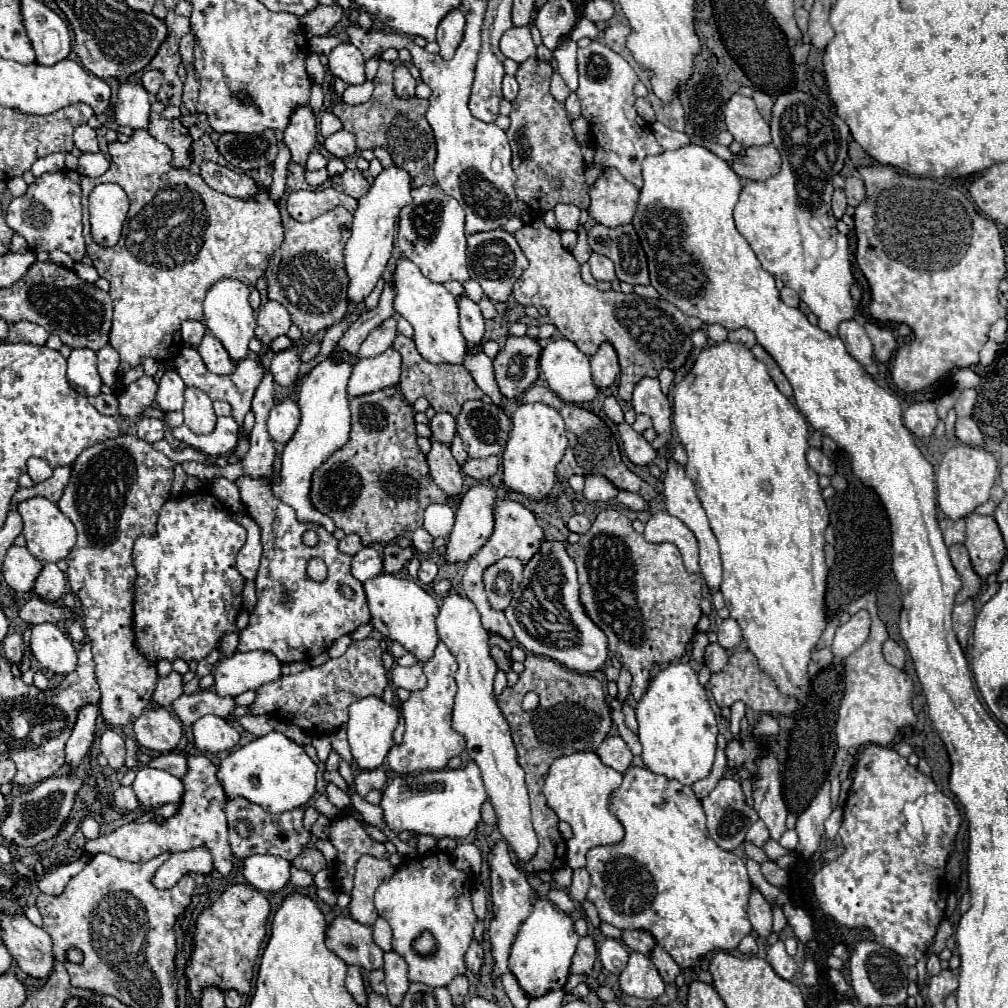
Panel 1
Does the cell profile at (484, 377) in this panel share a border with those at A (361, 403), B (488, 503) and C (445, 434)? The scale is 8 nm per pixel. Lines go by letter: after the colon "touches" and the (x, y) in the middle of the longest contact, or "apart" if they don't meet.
A: apart
B: apart
C: apart

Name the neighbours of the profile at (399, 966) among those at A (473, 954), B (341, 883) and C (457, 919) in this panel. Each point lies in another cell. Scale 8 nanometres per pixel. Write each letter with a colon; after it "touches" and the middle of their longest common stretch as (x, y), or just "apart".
A: apart
B: apart
C: touches (405, 961)

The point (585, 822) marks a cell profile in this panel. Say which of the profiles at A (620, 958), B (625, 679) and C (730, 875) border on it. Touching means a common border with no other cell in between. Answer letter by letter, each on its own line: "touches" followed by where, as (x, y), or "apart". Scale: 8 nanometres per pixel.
A: apart
B: apart
C: touches (615, 817)

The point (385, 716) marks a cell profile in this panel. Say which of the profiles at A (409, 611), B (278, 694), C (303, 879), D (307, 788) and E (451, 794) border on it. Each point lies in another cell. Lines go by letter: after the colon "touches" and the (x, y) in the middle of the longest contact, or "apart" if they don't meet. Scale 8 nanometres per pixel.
A: apart
B: touches (359, 699)
C: apart
D: apart
E: apart

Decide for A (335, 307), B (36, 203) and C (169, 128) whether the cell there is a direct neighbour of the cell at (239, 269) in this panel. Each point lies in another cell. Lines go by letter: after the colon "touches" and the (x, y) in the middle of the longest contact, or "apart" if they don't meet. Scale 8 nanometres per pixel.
A: touches (282, 239)
B: touches (80, 194)
C: touches (170, 151)

